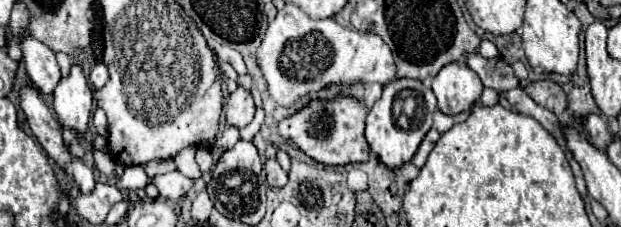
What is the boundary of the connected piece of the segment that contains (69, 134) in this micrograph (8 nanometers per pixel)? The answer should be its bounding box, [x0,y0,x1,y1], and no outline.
[54,63,92,157]

